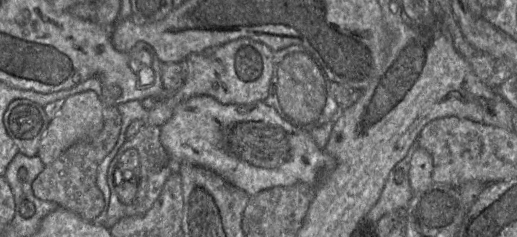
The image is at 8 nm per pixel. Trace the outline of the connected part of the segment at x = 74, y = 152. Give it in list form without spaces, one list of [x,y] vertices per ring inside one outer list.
[[[105,105],[103,120],[103,129],[95,138],[73,144],[55,161],[45,166],[32,183],[33,193],[38,199],[55,202],[87,221],[92,221],[101,214],[104,208],[104,196],[96,183],[97,171],[119,138],[121,116],[117,106]]]

